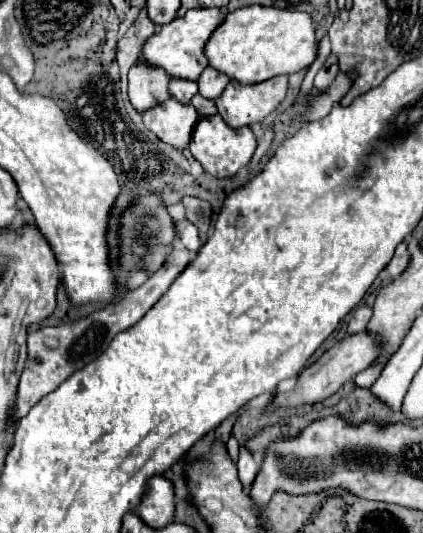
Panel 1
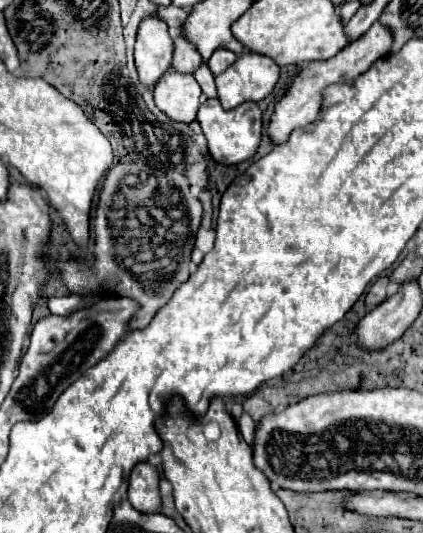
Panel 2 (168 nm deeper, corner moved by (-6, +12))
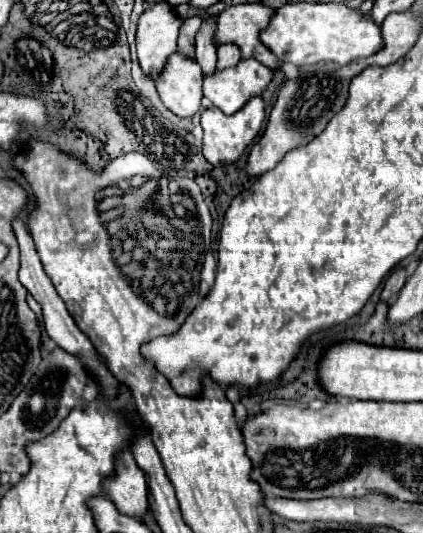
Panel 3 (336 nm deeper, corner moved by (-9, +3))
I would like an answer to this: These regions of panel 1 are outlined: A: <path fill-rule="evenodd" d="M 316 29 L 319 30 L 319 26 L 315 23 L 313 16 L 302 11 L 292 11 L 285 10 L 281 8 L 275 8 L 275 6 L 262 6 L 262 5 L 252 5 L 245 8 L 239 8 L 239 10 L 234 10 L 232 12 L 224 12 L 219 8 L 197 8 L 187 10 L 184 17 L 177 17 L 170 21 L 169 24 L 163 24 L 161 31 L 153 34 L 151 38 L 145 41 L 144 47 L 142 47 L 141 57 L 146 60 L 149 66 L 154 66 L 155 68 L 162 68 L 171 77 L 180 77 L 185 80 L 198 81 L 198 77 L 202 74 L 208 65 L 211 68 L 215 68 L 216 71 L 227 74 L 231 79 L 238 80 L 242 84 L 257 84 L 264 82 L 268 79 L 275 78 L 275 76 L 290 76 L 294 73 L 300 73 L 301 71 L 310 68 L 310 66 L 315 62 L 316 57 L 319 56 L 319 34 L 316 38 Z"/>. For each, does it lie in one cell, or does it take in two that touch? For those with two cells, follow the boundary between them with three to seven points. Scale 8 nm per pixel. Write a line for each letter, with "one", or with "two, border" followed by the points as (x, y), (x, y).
A: two, border (224, 12), (224, 19), (211, 34), (204, 48), (209, 64)

